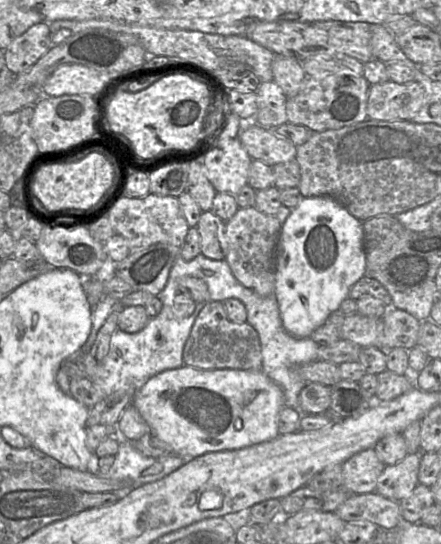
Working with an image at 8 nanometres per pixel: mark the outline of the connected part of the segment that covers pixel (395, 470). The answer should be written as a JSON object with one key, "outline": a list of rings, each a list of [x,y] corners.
{"outline":[[[408,453],[402,461],[386,465],[375,492],[396,502],[407,499],[419,484],[419,466],[420,453]]]}

